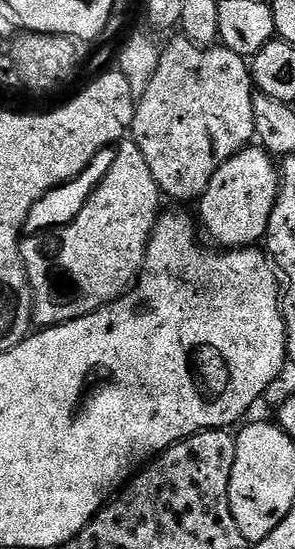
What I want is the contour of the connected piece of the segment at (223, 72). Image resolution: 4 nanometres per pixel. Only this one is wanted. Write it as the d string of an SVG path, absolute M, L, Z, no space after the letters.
M177 36L158 56L158 67L148 88L137 99L134 108L132 140L144 152L144 161L156 180L159 191L178 202L201 199L212 176L234 154L255 141L252 100L256 93L247 59L221 44L209 48L197 46L185 36Z

